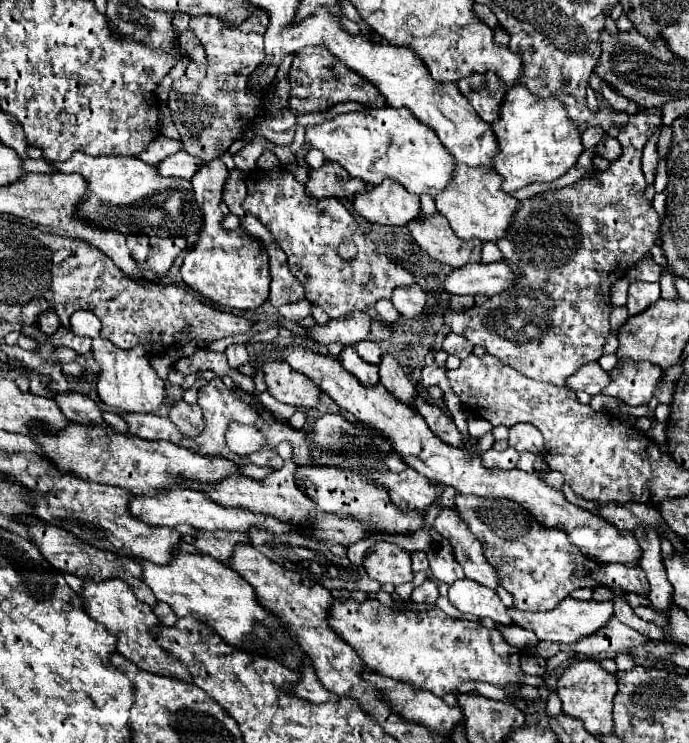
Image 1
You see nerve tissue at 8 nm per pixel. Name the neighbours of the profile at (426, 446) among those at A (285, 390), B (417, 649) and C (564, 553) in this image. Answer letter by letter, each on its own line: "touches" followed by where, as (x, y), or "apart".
A: touches (304, 374)
B: apart
C: touches (550, 527)

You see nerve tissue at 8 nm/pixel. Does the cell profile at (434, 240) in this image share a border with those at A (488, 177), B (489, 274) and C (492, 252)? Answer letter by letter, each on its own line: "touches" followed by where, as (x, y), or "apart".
A: touches (454, 232)
B: touches (467, 263)
C: touches (481, 251)

